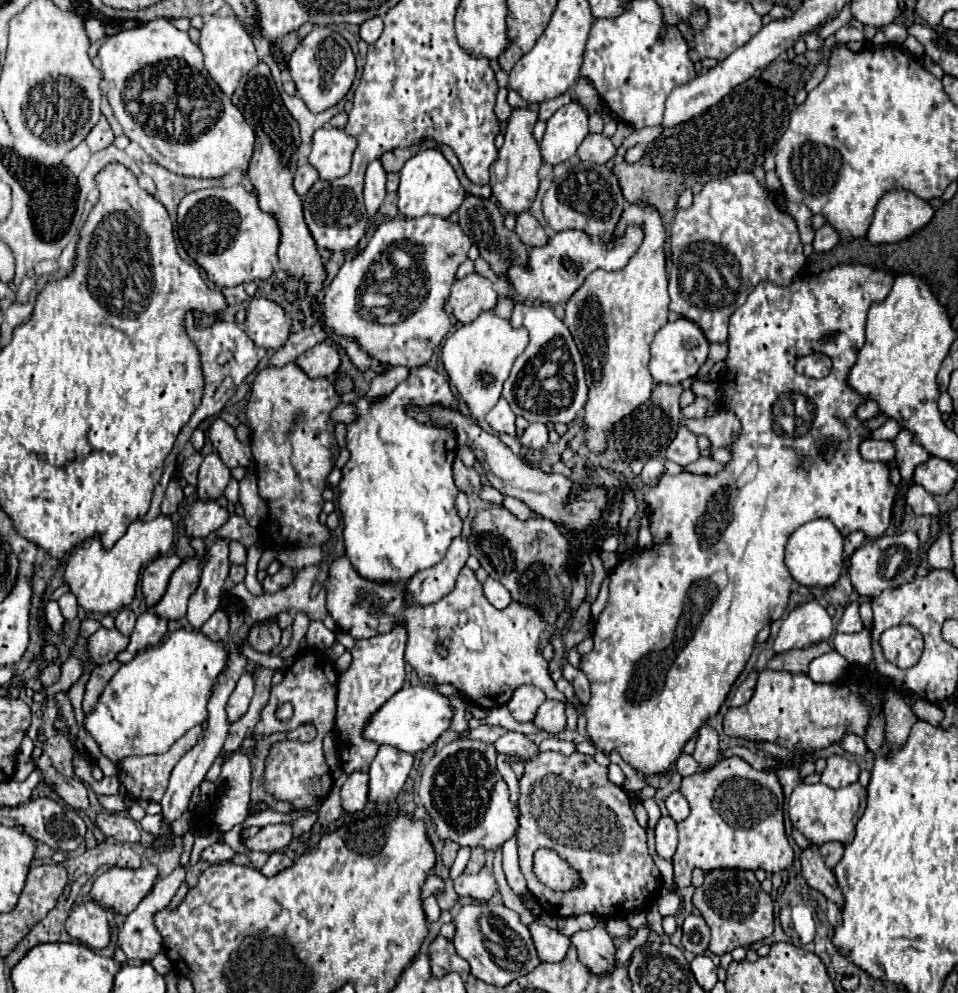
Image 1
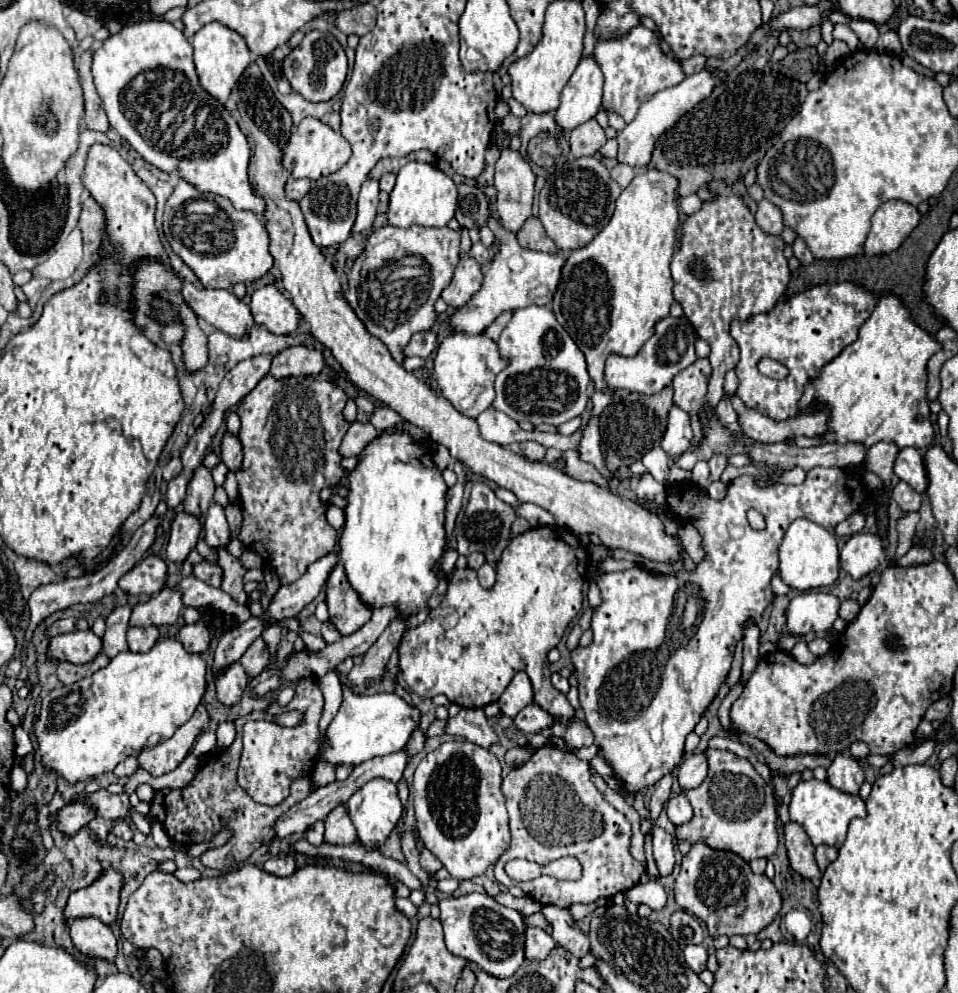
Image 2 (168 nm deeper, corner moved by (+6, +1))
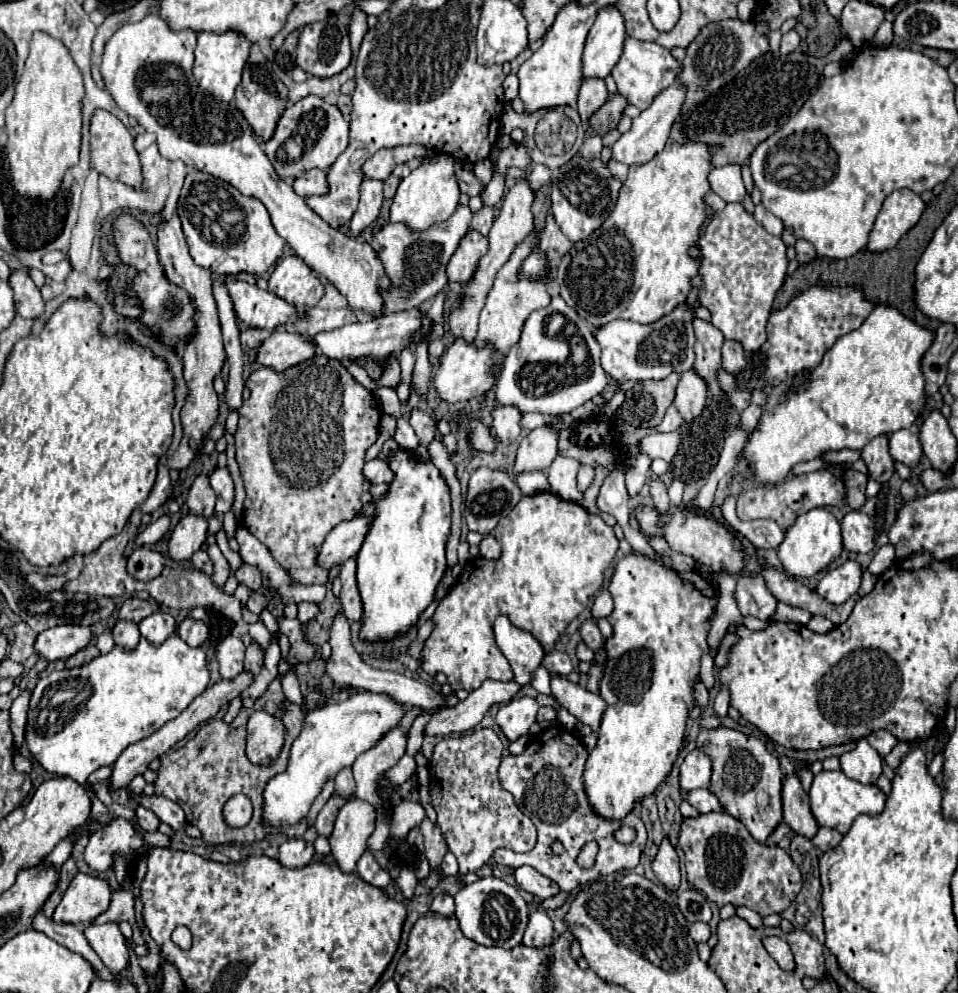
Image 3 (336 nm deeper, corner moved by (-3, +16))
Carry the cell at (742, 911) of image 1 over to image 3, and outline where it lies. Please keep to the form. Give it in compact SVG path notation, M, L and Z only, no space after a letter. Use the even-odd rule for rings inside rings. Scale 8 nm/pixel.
M709 812L709 814L701 814L699 818L683 820L679 846L685 852L687 882L695 890L705 894L707 900L715 902L719 908L723 908L725 904L733 904L735 908L747 906L747 908L755 910L761 918L765 918L769 914L783 912L795 900L795 896L799 894L799 890L803 886L801 872L785 850L781 850L779 846L769 848L765 844L759 844L757 840L751 838L747 828L743 828L743 824L739 824L739 820L735 820L733 816L727 816L725 812Z

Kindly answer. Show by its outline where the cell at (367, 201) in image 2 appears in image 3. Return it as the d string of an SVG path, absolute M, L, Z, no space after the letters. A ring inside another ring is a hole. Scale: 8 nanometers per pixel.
M365 178L361 184L359 208L351 220L351 234L353 236L357 236L363 228L367 228L379 216L381 204L383 204L383 182Z

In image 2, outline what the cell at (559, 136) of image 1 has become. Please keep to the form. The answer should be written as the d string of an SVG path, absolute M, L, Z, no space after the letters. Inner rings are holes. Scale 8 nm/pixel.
M584 55L562 89L560 107L556 109L556 123L570 131L576 125L592 119L602 109L604 75L594 55Z

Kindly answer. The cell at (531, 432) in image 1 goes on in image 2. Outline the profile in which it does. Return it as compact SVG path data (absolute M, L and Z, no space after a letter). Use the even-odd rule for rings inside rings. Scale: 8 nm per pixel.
M524 441L520 445L520 449L522 449L520 451L522 457L528 459L528 461L542 461L544 455L546 455L546 447L540 445L540 443L536 443L536 441Z

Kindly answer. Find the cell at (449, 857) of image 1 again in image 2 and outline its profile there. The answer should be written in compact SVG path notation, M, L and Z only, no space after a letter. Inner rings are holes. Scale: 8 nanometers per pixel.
M420 847L420 867L424 871L438 871L442 869L442 863L426 847Z

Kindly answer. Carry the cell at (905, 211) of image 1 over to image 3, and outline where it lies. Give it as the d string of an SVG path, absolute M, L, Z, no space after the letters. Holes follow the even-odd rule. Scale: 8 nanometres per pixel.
M909 188L891 192L885 198L883 208L875 220L867 250L883 252L893 248L899 242L899 238L919 222L923 208L925 204L921 196Z

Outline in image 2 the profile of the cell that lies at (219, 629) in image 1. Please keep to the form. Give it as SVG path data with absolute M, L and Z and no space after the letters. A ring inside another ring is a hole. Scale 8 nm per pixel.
M194 623L194 625L184 625L178 633L178 639L190 653L204 653L210 645L210 635L206 625Z

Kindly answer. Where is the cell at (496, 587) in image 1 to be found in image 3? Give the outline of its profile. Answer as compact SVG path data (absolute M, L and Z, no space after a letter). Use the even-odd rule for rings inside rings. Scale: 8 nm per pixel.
M491 534L483 538L483 542L479 544L479 550L481 550L483 558L489 558L489 560L499 560L501 558L501 544Z

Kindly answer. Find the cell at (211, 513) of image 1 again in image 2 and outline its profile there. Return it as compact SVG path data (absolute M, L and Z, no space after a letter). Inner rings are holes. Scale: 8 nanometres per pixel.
M178 513L176 519L172 521L172 531L170 531L170 541L166 547L166 555L172 563L184 563L188 553L196 547L198 537L200 537L200 521L194 515L188 513Z

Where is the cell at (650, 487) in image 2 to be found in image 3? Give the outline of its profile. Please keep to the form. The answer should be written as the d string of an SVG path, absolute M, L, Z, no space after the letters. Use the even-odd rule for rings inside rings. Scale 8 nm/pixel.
M651 478L649 480L649 494L653 498L653 504L659 510L665 510L669 506L669 496L667 496L667 486L663 484L661 478Z

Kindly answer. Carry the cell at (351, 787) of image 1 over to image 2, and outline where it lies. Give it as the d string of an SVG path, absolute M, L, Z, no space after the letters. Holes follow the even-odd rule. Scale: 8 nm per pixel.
M338 805L326 817L326 835L324 841L330 845L352 845L356 841L356 827L352 825L346 807Z

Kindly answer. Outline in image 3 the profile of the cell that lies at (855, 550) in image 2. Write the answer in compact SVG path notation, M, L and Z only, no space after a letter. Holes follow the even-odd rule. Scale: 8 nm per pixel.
M851 510L841 520L841 530L843 530L843 546L849 552L869 554L875 548L875 524L867 514Z

